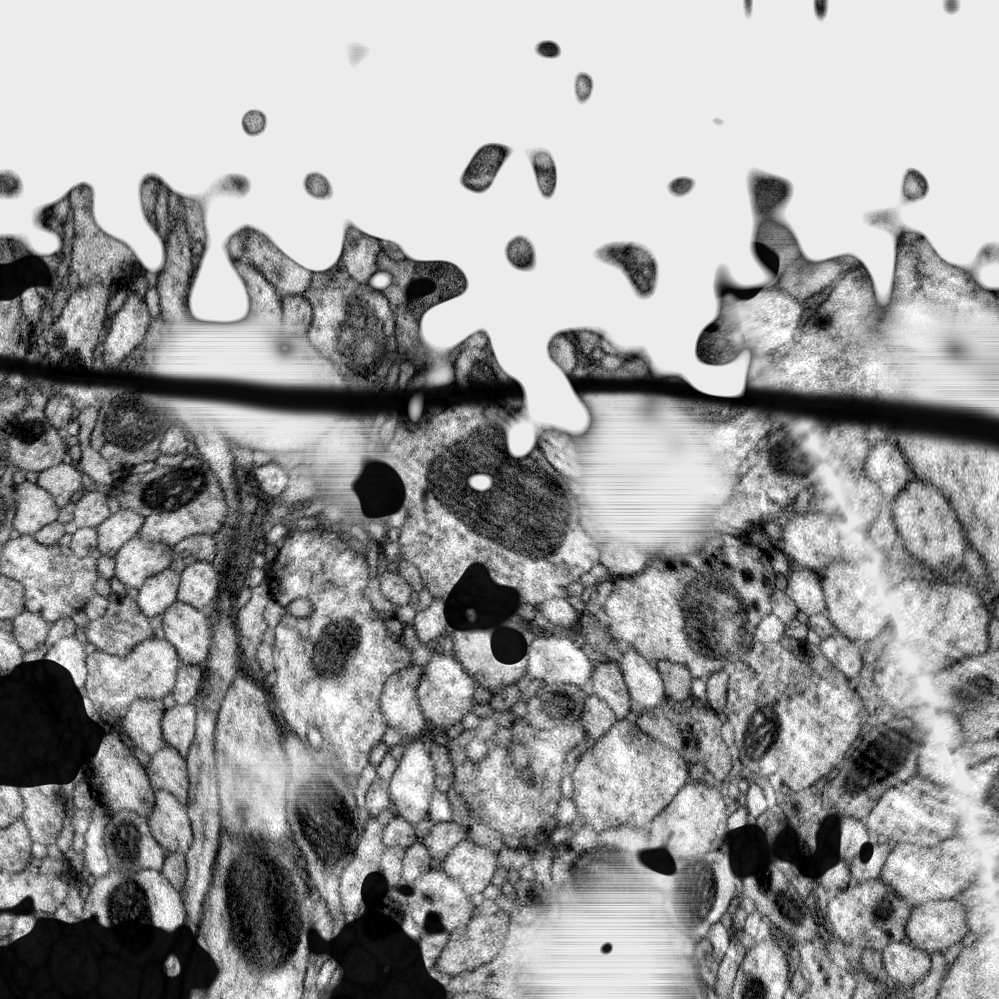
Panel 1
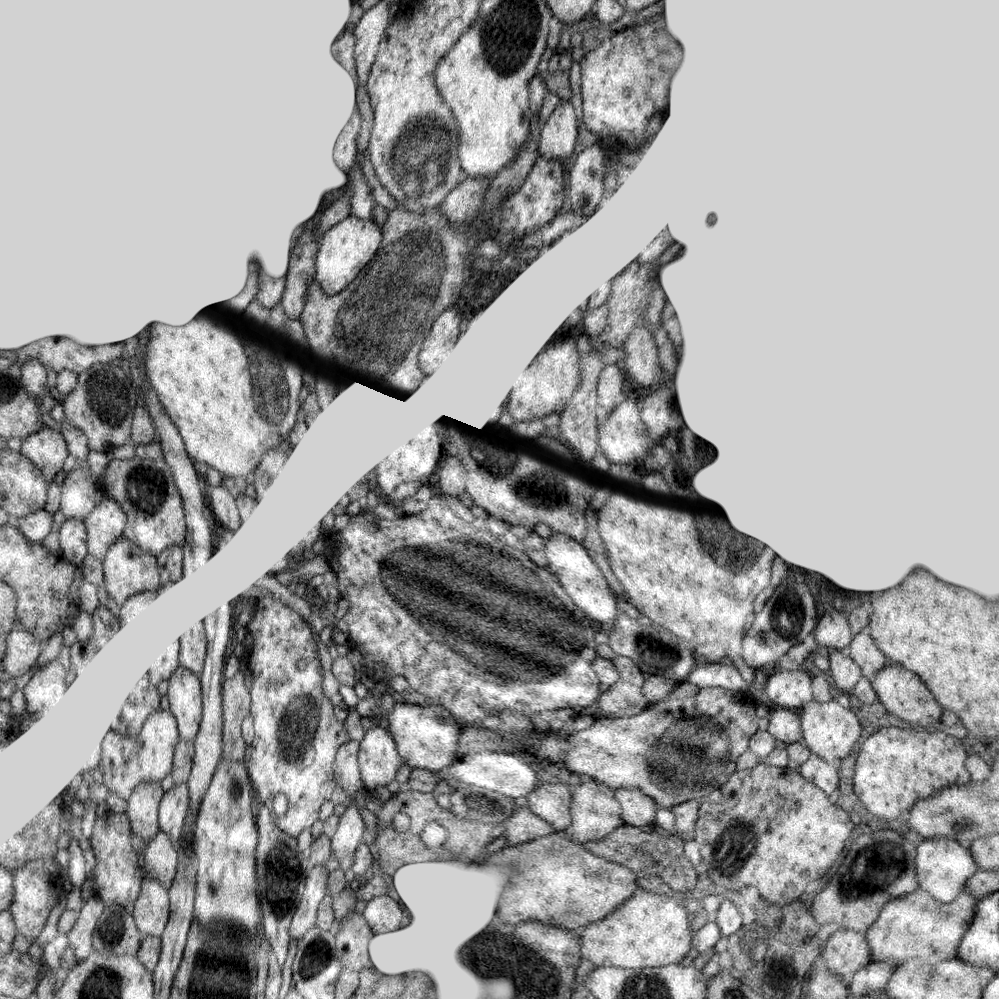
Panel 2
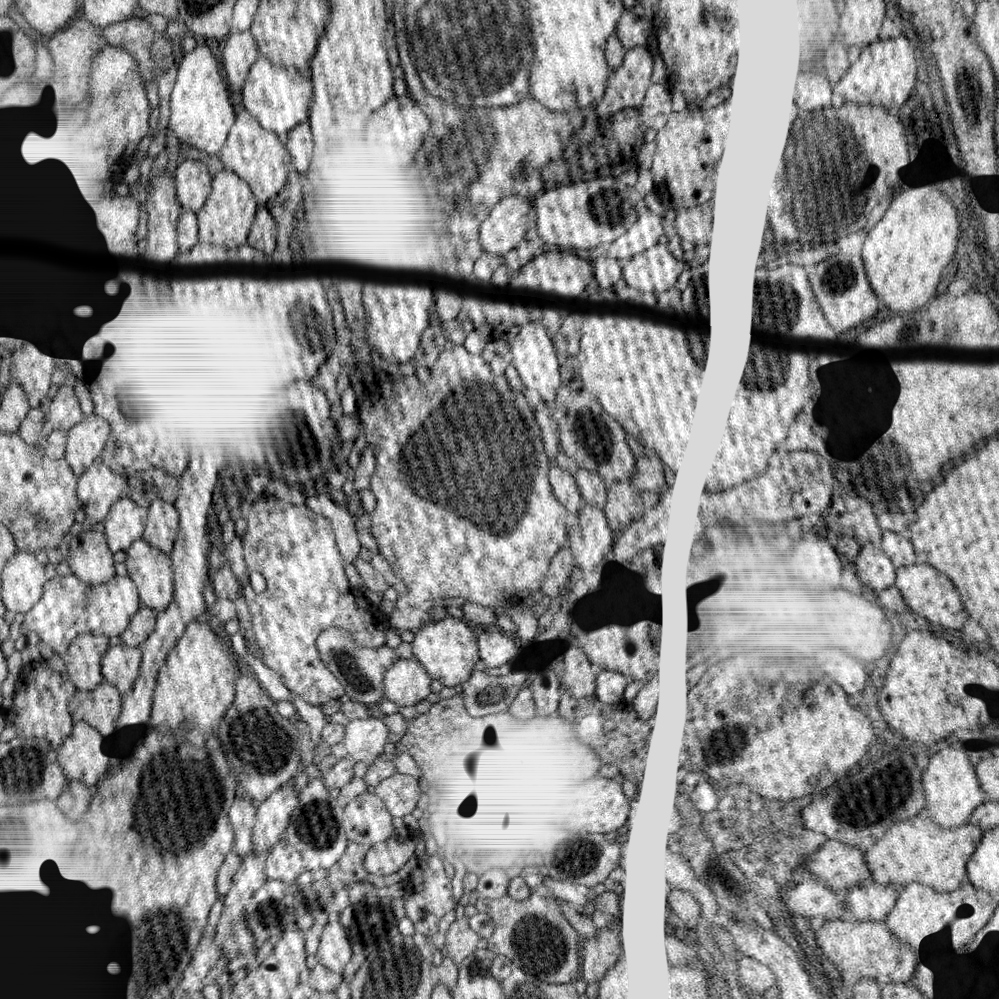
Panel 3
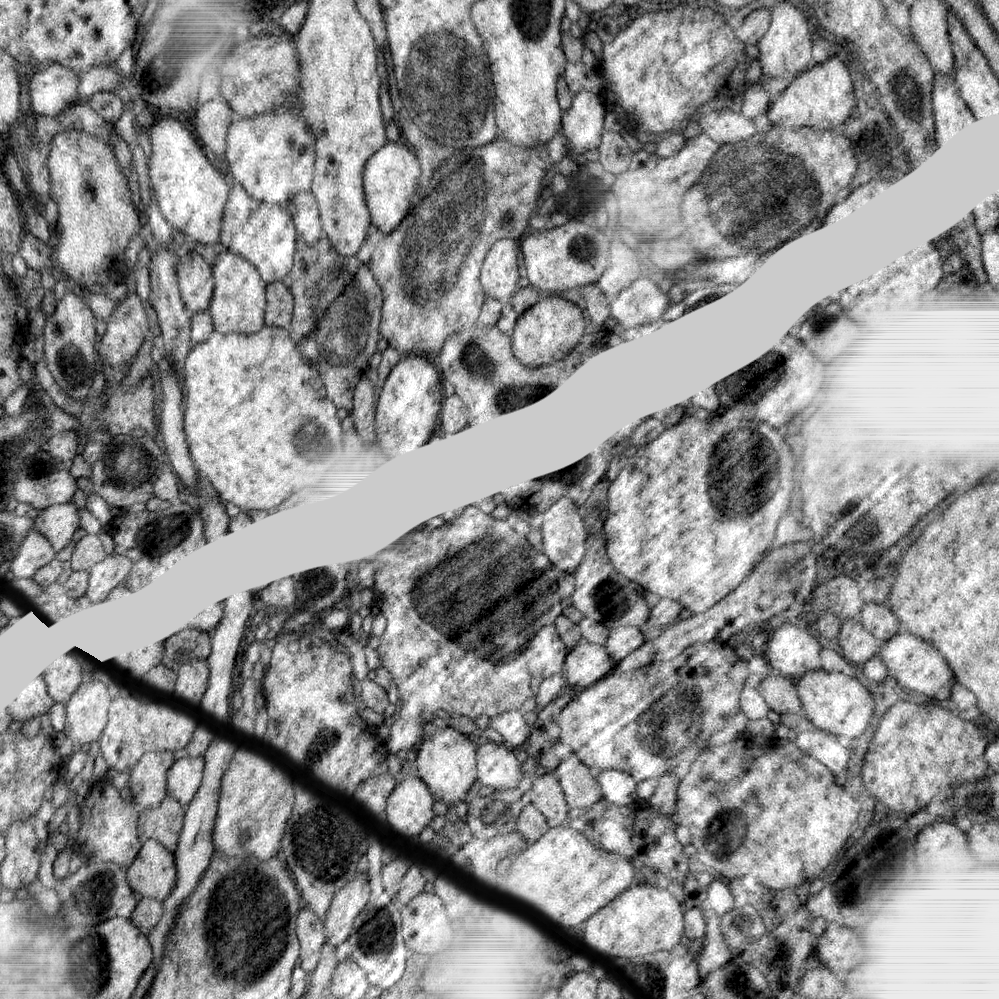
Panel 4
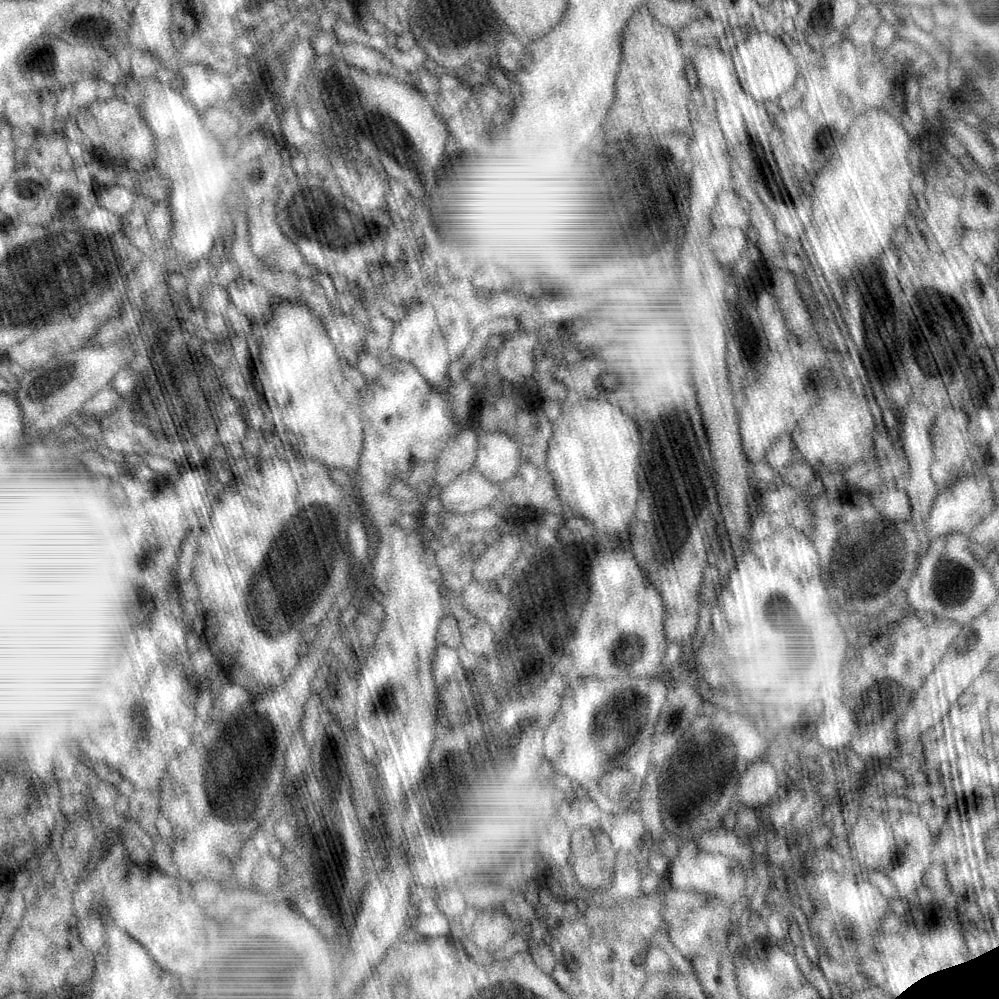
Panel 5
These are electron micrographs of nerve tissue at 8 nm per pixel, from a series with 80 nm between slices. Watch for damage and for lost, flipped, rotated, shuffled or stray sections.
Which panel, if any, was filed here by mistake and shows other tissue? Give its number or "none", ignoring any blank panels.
5

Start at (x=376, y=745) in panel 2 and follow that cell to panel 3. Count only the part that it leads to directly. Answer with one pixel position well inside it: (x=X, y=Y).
(x=408, y=684)

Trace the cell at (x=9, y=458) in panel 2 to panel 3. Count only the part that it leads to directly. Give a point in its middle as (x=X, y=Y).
(x=16, y=408)

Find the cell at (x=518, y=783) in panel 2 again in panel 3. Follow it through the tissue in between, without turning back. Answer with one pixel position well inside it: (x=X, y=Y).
(x=497, y=649)

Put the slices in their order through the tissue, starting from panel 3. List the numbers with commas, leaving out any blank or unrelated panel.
3, 4, 1, 2

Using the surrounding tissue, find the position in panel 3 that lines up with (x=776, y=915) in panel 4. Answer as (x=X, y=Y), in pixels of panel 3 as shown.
(x=769, y=820)

